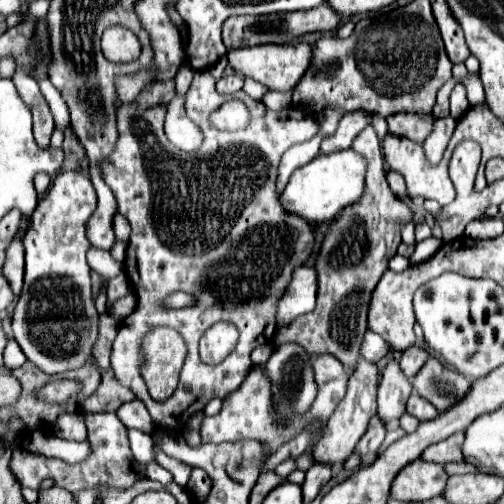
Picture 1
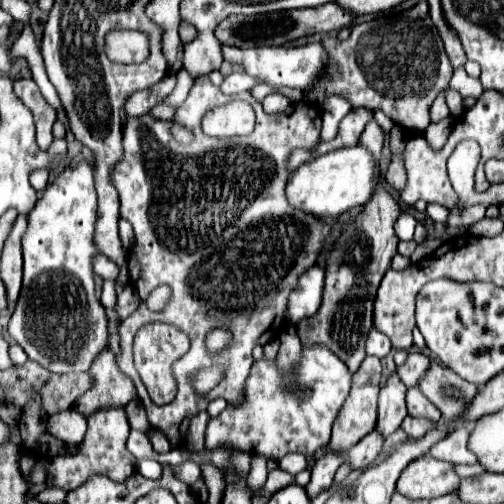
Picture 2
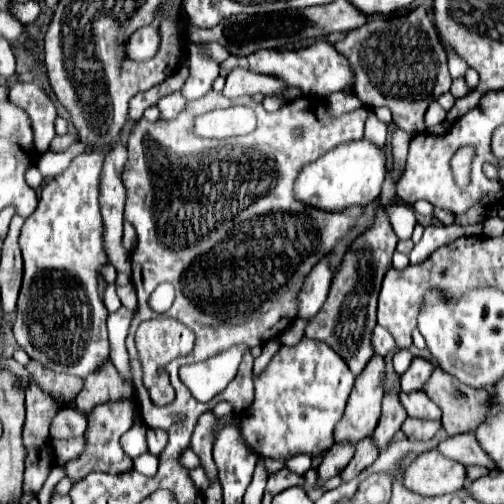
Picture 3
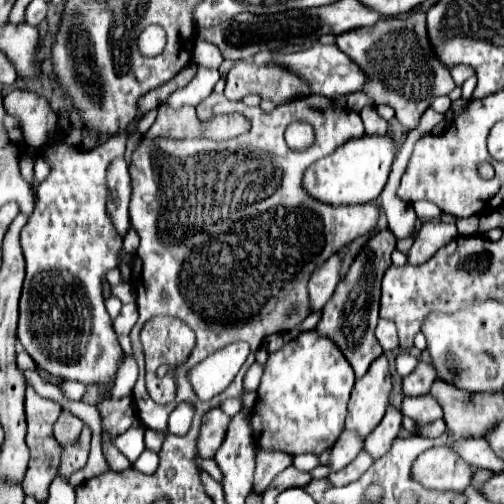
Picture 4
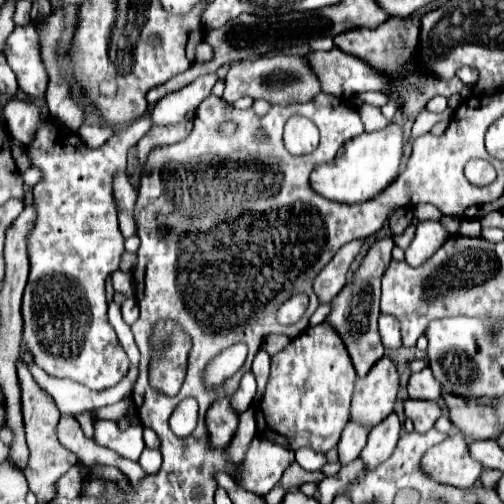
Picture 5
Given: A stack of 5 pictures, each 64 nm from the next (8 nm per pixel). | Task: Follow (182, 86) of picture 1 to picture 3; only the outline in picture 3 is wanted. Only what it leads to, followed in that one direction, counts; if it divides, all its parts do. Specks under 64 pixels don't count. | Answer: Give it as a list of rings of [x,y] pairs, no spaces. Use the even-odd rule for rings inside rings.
[[[176,90],[174,94],[168,94],[166,98],[162,98],[158,102],[158,108],[162,112],[162,120],[176,118],[180,114],[180,110],[184,110],[184,106],[186,106],[186,98],[182,96],[180,90]]]

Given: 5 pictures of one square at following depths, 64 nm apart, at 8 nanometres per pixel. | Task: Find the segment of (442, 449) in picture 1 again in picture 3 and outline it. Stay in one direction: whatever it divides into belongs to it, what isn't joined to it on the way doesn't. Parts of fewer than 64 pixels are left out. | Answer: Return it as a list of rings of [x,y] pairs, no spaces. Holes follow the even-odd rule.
[[[464,432],[460,436],[448,436],[446,440],[442,440],[436,446],[436,450],[442,456],[448,456],[448,458],[464,464],[464,466],[486,466],[490,470],[496,468],[492,464],[492,460],[486,456],[486,452],[478,446],[472,432]]]

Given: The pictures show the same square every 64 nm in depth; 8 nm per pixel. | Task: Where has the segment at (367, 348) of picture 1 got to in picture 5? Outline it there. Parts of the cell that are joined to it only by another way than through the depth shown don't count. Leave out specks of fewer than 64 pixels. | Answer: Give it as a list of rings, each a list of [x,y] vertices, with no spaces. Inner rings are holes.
[[[382,314],[378,320],[378,332],[380,332],[380,340],[386,348],[400,348],[402,340],[400,340],[400,324],[396,318]]]

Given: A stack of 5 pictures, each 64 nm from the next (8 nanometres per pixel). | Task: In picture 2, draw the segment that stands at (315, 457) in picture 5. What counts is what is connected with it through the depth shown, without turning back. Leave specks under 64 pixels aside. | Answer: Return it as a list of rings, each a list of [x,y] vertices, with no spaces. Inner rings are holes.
[[[292,452],[292,456],[284,456],[284,458],[278,462],[278,466],[280,466],[284,472],[288,472],[288,474],[298,474],[298,472],[306,470],[306,458],[300,456],[298,452]]]

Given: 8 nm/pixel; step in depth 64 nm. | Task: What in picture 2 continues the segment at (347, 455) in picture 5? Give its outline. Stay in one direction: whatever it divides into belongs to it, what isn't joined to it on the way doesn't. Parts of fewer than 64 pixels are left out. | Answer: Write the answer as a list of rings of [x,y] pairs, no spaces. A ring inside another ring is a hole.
[[[324,454],[316,460],[310,470],[310,482],[306,484],[308,498],[316,498],[324,488],[328,488],[334,480],[338,466],[344,462],[344,454]]]

